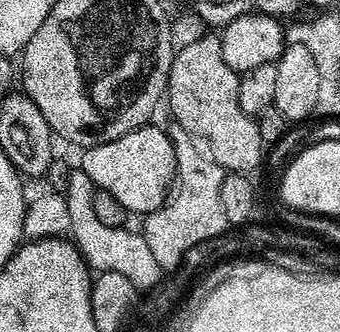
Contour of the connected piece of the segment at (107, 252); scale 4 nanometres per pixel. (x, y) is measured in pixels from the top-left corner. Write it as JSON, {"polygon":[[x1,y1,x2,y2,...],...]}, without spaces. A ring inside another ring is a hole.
{"polygon":[[80,168,72,169,67,190,63,194,70,213,68,233,72,238,86,264,97,272,113,272,123,275,134,286,134,289,150,290,160,285,163,269,159,266,152,251,148,249,144,233,132,228,106,226,96,217,94,194,97,191,91,178]]}

